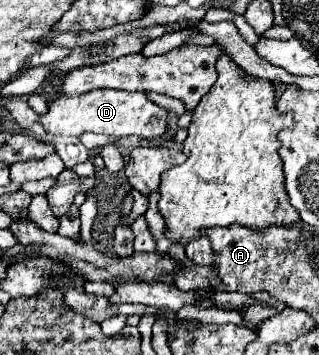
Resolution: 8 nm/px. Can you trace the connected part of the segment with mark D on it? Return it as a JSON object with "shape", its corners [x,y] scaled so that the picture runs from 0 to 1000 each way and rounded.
{"shape":[[[295,251],[238,273],[188,268],[150,285],[150,313],[125,324],[132,358],[157,380],[232,380],[251,386],[257,375],[326,375],[357,392],[433,380],[451,392],[495,392],[520,369],[520,313],[476,290],[451,262],[401,262],[401,256],[357,256],[357,251]]]}

